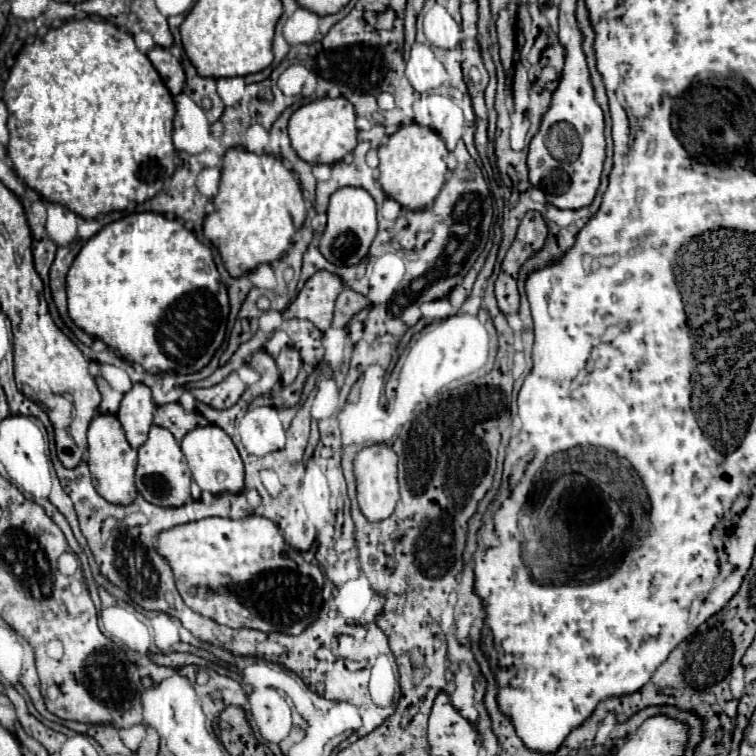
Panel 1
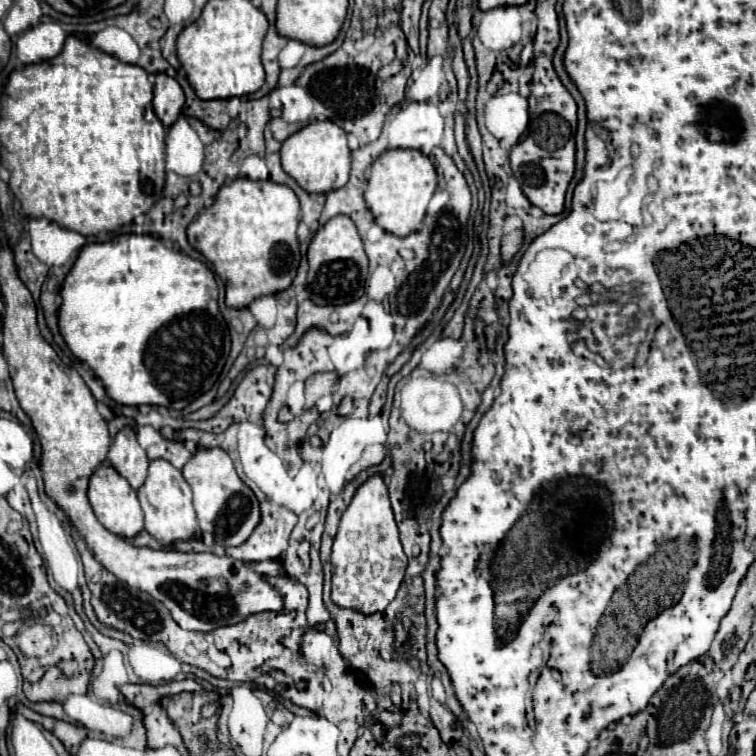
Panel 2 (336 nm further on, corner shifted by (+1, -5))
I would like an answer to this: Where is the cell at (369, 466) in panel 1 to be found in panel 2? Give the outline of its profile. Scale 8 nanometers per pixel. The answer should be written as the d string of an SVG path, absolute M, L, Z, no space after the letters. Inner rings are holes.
M371 476L357 488L351 504L347 506L347 510L341 516L339 532L337 532L335 542L333 542L331 564L333 564L333 592L331 592L331 598L333 598L335 604L339 604L343 608L359 610L363 614L373 614L373 612L385 610L387 604L395 598L395 594L401 586L401 580L405 576L407 556L403 554L403 548L401 548L401 542L399 542L399 532L397 532L393 510L391 510L391 504L389 504L389 492L387 492L387 484L385 484L383 476Z

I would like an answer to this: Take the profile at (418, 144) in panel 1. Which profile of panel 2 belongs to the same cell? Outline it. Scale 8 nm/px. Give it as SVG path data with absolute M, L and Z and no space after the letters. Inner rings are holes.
M393 148L383 152L373 162L371 178L365 190L365 202L375 214L375 222L383 230L395 236L407 236L419 230L435 188L437 188L437 170L429 160L429 156L413 148Z

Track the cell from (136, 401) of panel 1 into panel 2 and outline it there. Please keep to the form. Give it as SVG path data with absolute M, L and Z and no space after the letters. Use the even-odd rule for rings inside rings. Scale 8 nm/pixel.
M125 426L119 430L119 434L115 436L115 440L109 448L107 460L123 478L129 480L129 484L135 490L145 482L149 458L145 454L145 450L139 446L137 434L131 426Z

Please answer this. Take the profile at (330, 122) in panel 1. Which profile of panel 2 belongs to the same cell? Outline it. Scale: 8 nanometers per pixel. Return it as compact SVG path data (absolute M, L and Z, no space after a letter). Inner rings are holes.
M331 120L309 122L295 134L291 134L281 148L283 170L297 180L297 184L307 192L329 192L337 190L349 180L351 170L351 150L347 146L347 132Z

